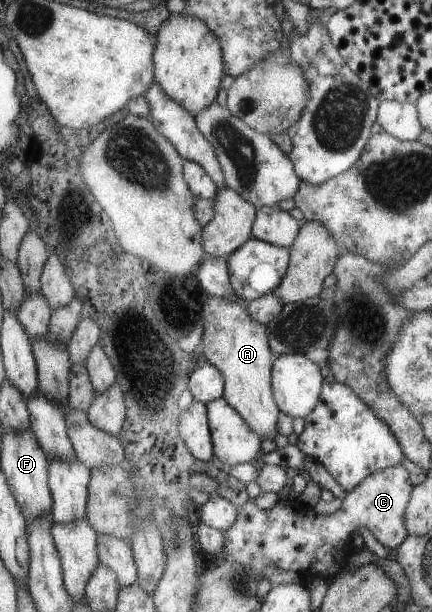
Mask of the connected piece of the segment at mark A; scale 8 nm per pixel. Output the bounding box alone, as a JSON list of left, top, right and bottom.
[202,294,280,440]

